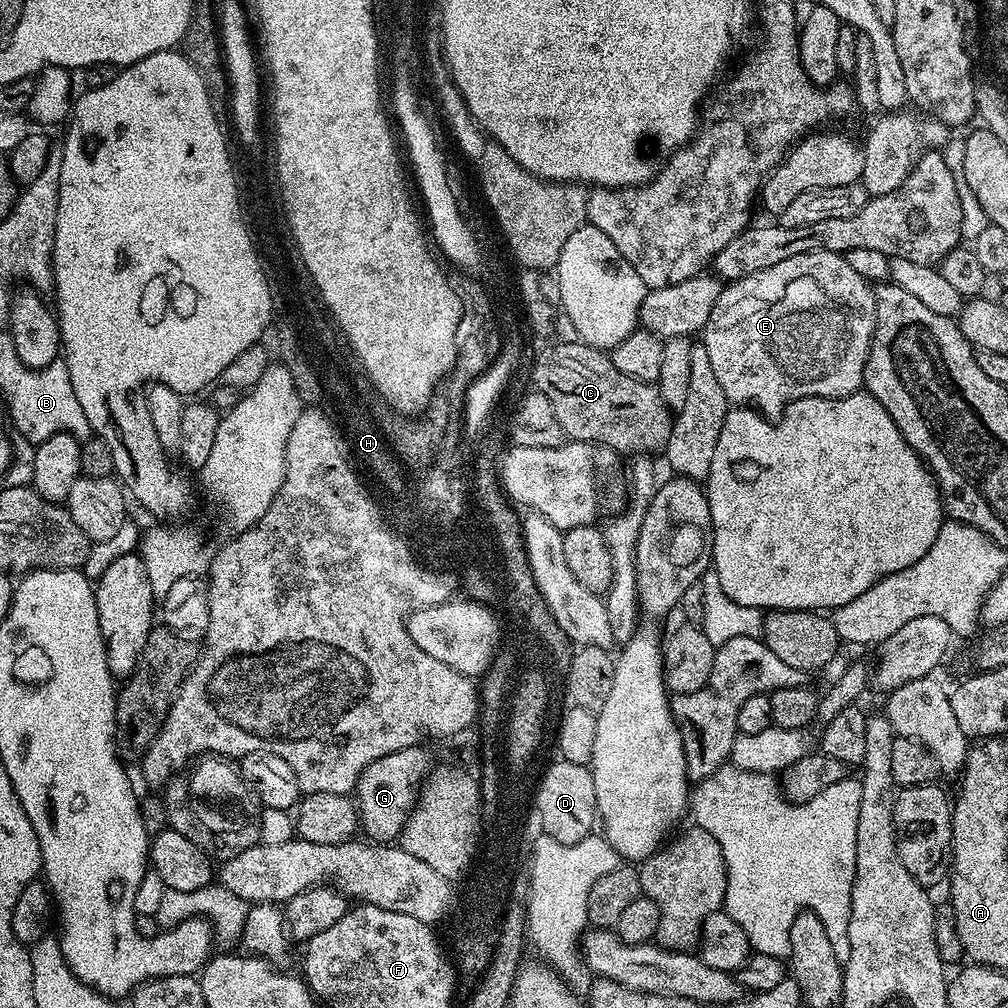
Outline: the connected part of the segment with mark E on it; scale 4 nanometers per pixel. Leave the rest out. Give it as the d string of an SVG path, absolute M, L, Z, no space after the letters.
M803 252L794 254L794 258L786 258L774 266L766 266L766 270L758 270L758 274L750 274L741 280L734 280L723 285L721 296L714 303L709 320L702 331L702 343L710 358L710 366L721 384L729 402L736 406L747 406L756 409L762 416L779 418L784 409L807 396L821 396L837 400L840 396L849 396L864 388L864 371L866 358L870 354L872 335L876 329L876 294L873 285L864 280L861 274L846 262L843 254L838 252Z

